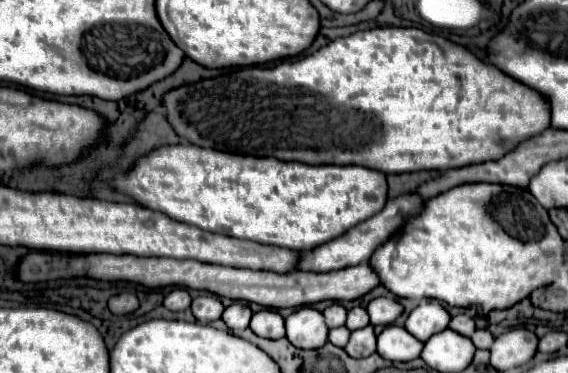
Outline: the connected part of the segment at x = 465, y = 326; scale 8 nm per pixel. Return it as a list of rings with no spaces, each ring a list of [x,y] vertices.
[[[458,314],[458,316],[452,316],[448,328],[462,336],[470,336],[474,332],[474,320],[468,314]]]

